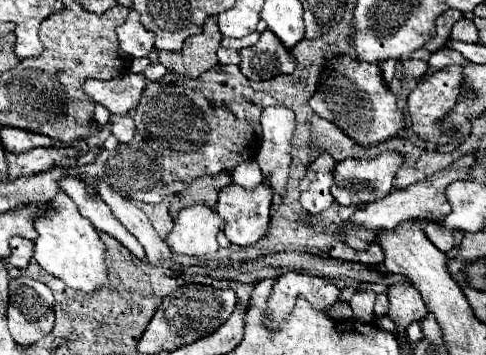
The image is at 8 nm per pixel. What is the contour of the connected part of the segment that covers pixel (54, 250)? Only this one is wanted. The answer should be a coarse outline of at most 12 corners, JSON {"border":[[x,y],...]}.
{"border":[[65,193],[35,219],[33,259],[71,289],[109,289],[105,245]]}

